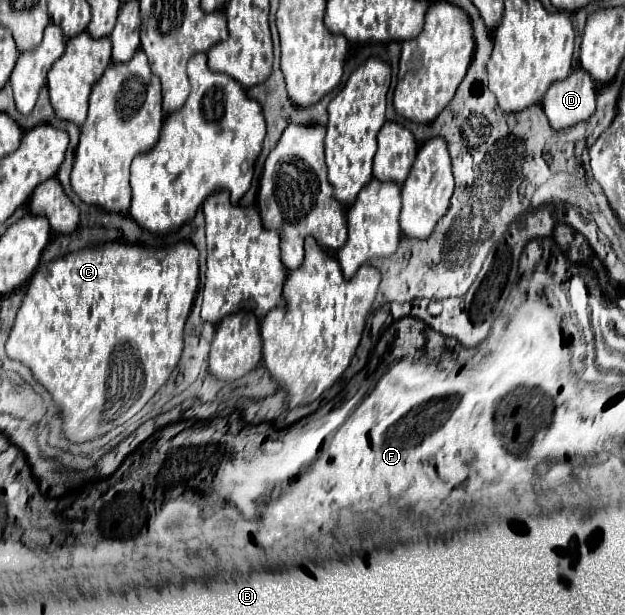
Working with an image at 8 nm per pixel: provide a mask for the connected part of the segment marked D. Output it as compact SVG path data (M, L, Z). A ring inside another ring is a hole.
M573 70L565 80L557 80L543 96L543 110L555 130L585 122L595 112L595 80L583 70Z

